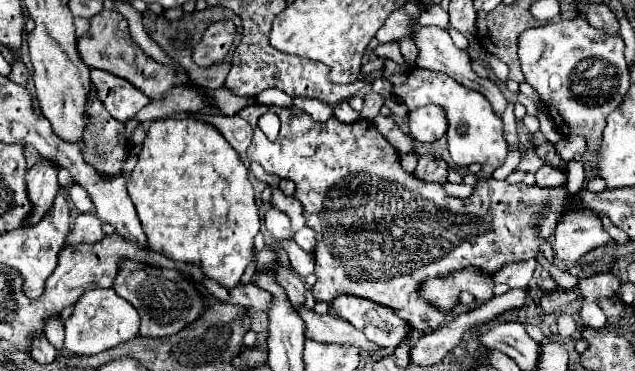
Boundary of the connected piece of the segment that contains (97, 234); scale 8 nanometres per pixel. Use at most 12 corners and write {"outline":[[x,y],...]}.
{"outline":[[80,214],[66,244],[98,242],[104,236],[94,214]]}

